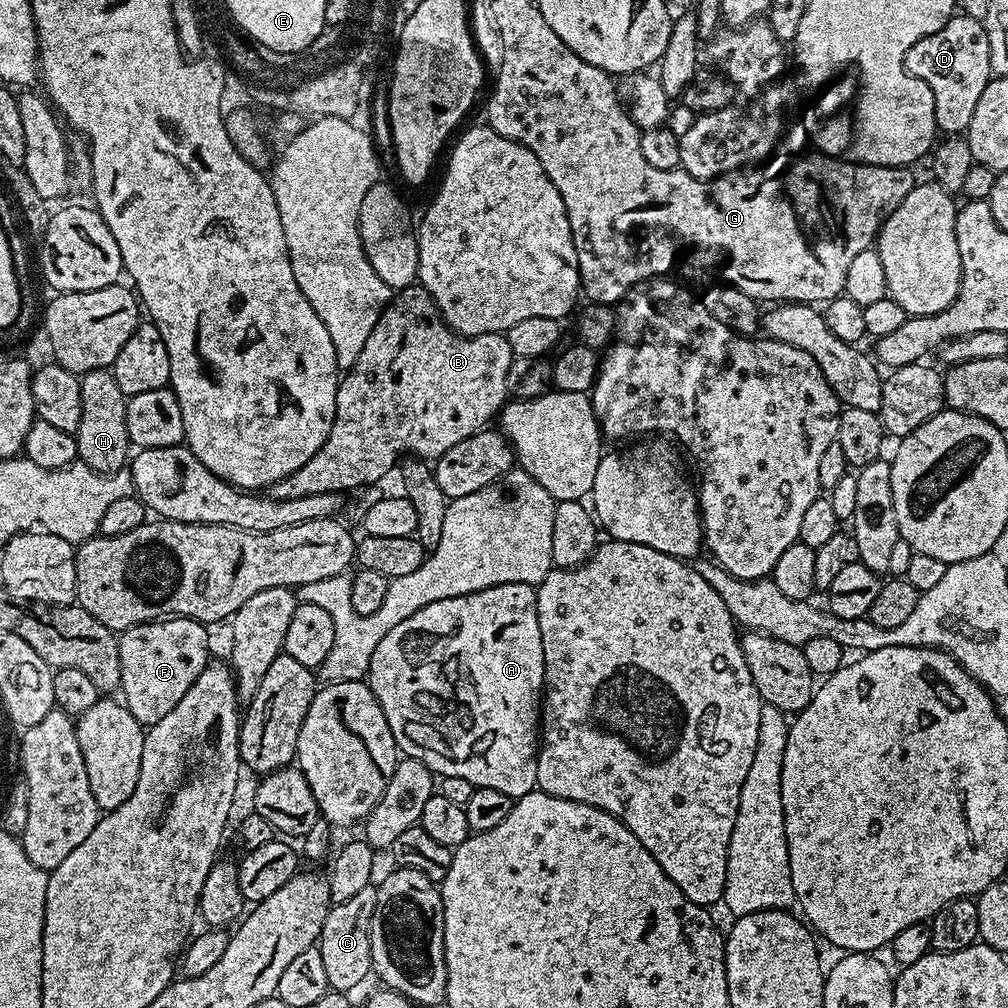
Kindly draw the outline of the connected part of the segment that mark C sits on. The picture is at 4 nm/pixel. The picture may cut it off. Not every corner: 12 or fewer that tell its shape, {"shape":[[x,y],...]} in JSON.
{"shape":[[376,888],[333,904],[318,947],[331,991],[373,975]]}

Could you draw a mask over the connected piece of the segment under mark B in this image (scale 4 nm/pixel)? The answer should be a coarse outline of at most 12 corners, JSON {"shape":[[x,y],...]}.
{"shape":[[399,289],[272,499],[435,462],[510,400],[505,333]]}

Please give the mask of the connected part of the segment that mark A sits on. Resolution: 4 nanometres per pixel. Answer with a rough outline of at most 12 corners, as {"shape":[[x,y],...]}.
{"shape":[[536,588],[398,622],[368,689],[437,777],[537,787]]}

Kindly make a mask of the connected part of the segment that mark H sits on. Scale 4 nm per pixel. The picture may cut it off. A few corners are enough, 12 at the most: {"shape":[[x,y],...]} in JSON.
{"shape":[[111,371],[80,376],[79,463],[105,474],[129,463],[128,401]]}

